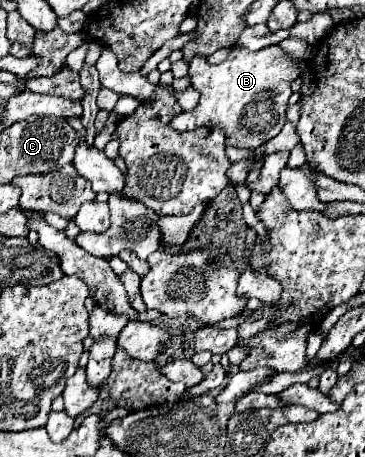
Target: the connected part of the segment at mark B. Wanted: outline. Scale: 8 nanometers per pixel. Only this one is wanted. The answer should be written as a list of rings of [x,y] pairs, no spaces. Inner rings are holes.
[[[278,44],[258,52],[238,50],[236,56],[222,64],[208,64],[204,56],[194,56],[190,62],[188,78],[194,90],[200,92],[194,110],[182,110],[170,120],[178,132],[204,128],[222,128],[226,132],[226,146],[234,148],[260,148],[274,138],[286,118],[286,102],[292,94],[290,82],[300,74],[300,64],[290,60]],[[254,102],[254,106],[252,106]]]

